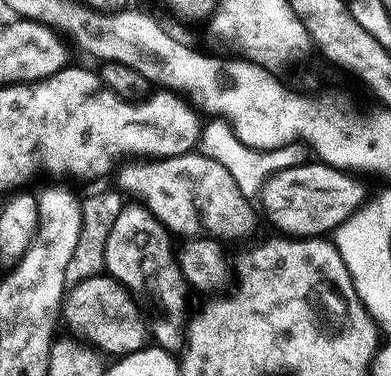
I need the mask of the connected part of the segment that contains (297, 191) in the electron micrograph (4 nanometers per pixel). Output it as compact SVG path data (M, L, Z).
M308 160L275 174L260 191L258 202L264 205L265 216L283 235L295 238L324 236L335 231L364 205L364 186L356 178L359 177L355 173L327 166L319 160Z

